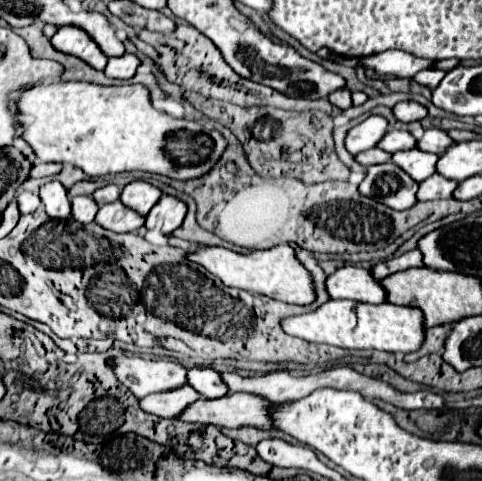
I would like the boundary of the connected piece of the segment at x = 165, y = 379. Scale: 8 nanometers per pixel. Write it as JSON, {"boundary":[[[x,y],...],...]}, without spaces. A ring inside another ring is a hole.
{"boundary":[[[119,356],[113,358],[113,372],[117,374],[117,380],[137,398],[153,392],[173,390],[187,382],[187,370],[173,360]]]}

